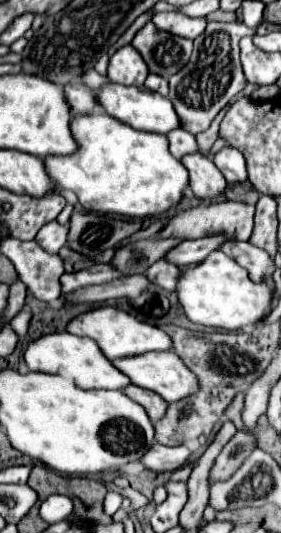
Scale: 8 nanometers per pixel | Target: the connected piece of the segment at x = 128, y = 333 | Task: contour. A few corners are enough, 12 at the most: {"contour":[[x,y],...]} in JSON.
{"contour":[[116,306],[78,314],[66,332],[108,360],[172,350],[170,336]]}

